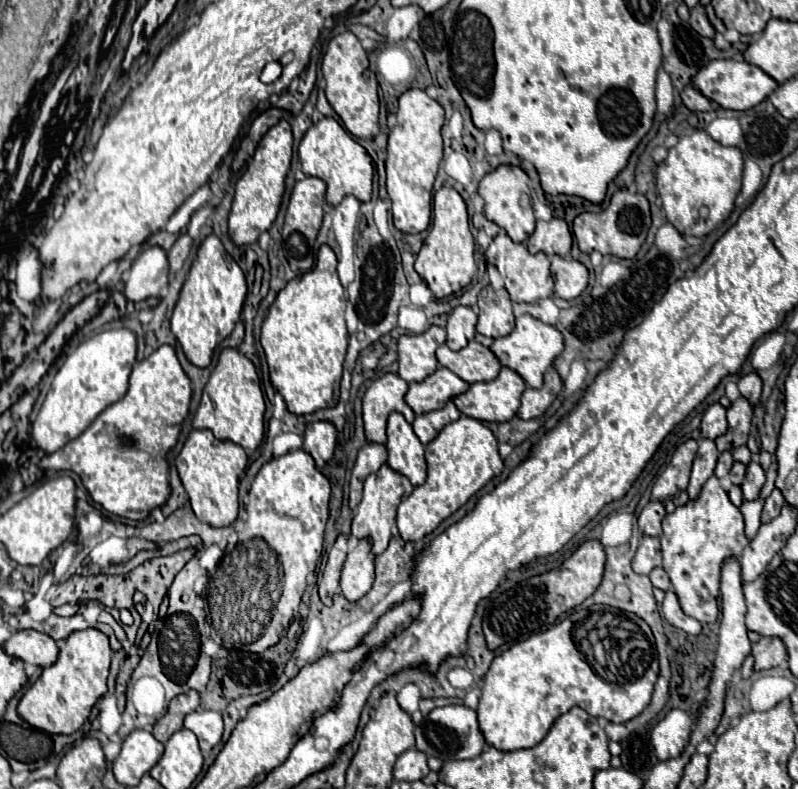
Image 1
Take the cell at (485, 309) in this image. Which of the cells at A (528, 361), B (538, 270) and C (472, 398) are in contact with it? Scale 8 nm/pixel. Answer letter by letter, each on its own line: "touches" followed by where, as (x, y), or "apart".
A: touches (507, 333)
B: touches (508, 294)
C: apart

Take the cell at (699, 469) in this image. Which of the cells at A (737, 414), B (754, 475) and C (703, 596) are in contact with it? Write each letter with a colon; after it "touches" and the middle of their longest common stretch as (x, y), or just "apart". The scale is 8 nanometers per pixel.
A: touches (716, 447)
B: apart
C: touches (702, 488)

